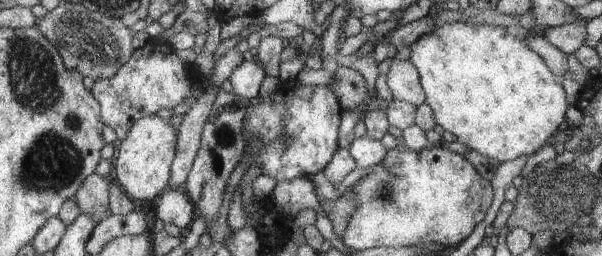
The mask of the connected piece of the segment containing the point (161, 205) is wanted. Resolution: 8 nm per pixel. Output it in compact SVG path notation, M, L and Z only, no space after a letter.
M172 186L169 187L169 190L165 190L161 196L159 196L159 202L157 202L157 206L155 206L155 218L163 220L165 224L174 224L179 228L179 230L182 232L182 239L183 235L187 232L187 230L190 228L190 224L193 222L193 219L196 217L197 210L194 208L193 203L191 200L189 200L189 197L185 192L181 192L181 190L177 190L176 188L173 188Z

